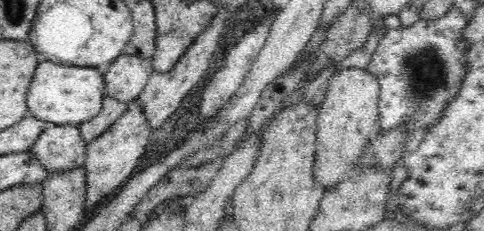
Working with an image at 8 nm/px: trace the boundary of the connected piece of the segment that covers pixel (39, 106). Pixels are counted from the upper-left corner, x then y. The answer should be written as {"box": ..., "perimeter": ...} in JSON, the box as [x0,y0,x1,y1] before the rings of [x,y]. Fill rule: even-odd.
{"box":[26,61,104,126],"perimeter":[[[38,61],[33,81],[26,95],[29,114],[40,121],[56,125],[78,126],[102,111],[104,77],[98,68],[58,65],[52,61]]]}

